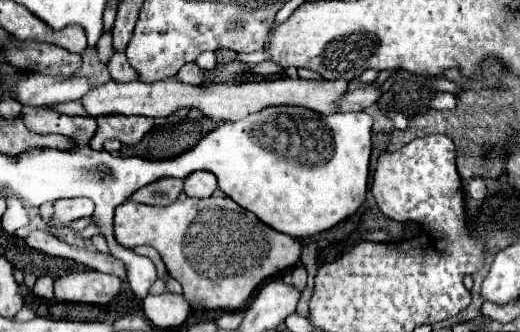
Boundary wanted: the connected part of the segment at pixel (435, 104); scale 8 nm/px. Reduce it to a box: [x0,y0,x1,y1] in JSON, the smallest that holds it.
[430,93,458,109]

